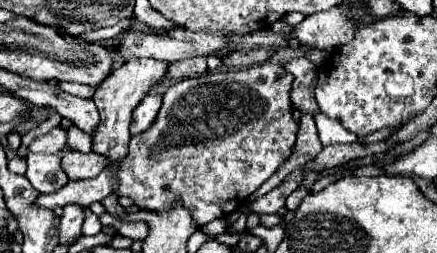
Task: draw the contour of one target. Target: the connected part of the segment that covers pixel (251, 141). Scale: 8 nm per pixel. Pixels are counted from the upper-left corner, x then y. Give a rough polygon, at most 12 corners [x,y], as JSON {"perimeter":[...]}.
{"perimeter":[[264,62],[170,86],[118,168],[34,208],[116,194],[236,212],[292,154],[294,76]]}

